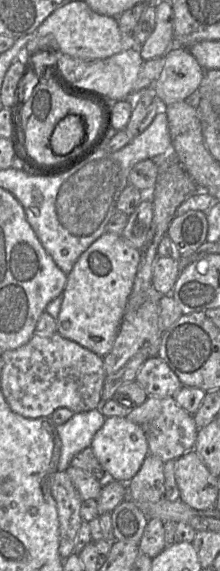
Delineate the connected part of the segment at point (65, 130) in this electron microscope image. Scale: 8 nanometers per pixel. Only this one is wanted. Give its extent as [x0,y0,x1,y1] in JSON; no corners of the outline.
[50,115,85,155]

